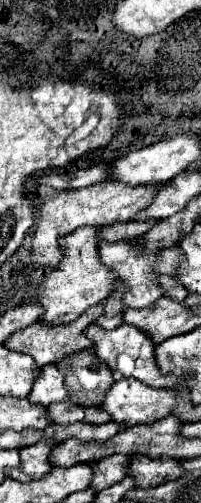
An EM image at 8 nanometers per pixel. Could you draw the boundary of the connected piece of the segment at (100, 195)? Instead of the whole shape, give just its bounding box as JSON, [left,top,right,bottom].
[33,180,163,268]

